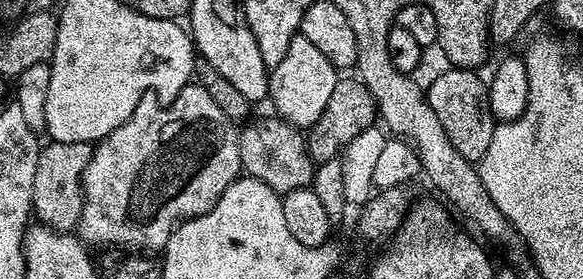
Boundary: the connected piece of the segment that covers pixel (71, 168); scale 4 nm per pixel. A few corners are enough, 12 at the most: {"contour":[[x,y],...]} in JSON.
{"contour":[[93,144],[40,149],[33,210],[72,233],[81,220],[81,176]]}

